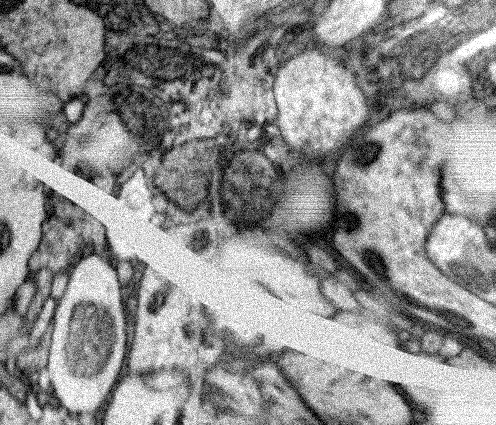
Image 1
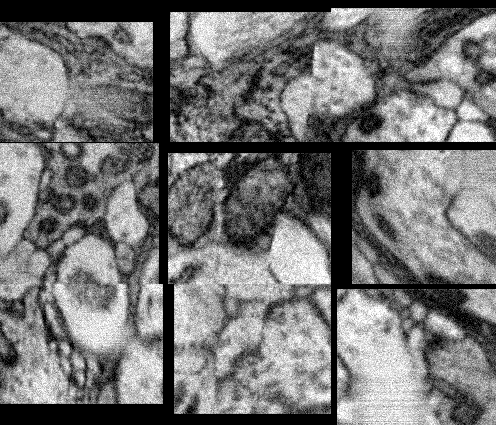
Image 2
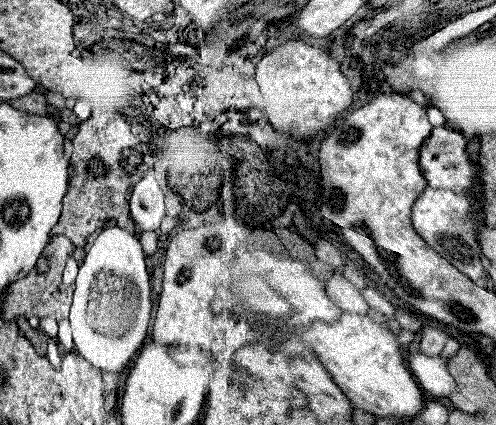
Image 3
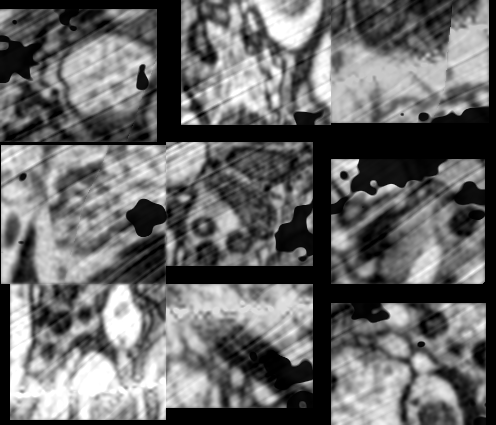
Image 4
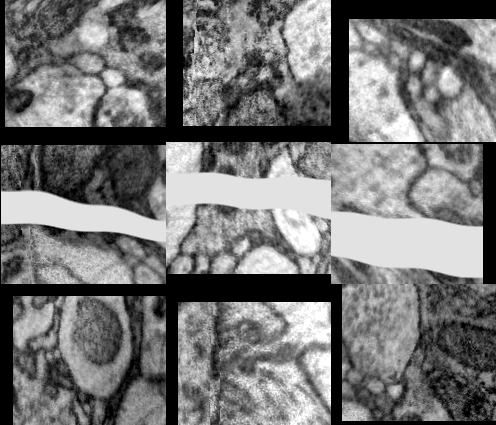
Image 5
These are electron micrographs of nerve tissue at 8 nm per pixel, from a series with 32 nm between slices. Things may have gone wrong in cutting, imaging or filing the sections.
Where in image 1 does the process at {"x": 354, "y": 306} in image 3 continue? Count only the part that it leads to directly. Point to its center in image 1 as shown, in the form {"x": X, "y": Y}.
{"x": 336, "y": 291}

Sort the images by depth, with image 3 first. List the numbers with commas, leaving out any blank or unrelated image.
3, 1, 5, 4, 2

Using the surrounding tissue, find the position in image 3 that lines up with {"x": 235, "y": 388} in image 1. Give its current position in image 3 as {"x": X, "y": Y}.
{"x": 265, "y": 368}

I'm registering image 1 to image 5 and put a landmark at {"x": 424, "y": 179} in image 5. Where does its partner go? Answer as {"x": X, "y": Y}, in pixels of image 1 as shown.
{"x": 441, "y": 227}

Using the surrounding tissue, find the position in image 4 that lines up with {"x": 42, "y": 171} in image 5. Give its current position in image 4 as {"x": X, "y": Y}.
{"x": 357, "y": 17}

